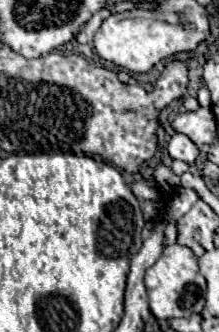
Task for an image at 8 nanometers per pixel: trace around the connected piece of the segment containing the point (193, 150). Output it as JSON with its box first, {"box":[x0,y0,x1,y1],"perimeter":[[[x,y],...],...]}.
{"box":[167,134,199,164],"perimeter":[[[173,134],[167,144],[167,150],[173,160],[183,160],[187,164],[195,164],[195,158],[199,156],[197,146],[185,134]]]}

